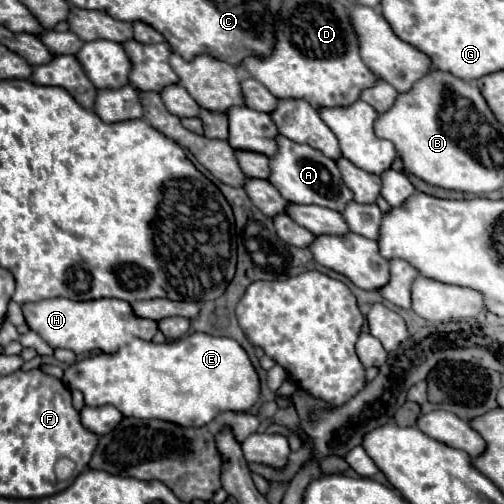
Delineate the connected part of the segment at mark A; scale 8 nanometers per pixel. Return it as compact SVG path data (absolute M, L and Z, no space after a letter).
M279 136L277 142L279 142L279 152L277 156L269 158L271 162L269 182L279 190L279 194L293 204L323 206L343 212L345 206L353 200L353 192L343 182L337 164L307 144L297 144L285 136Z

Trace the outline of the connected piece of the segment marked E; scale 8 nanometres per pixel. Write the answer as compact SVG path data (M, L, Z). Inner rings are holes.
M189 334L179 340L155 344L147 340L133 340L115 354L87 356L65 368L63 384L71 390L81 390L87 406L115 406L123 416L165 420L185 428L199 428L209 424L219 412L249 412L261 398L261 384L255 366L251 364L243 346L233 338Z

